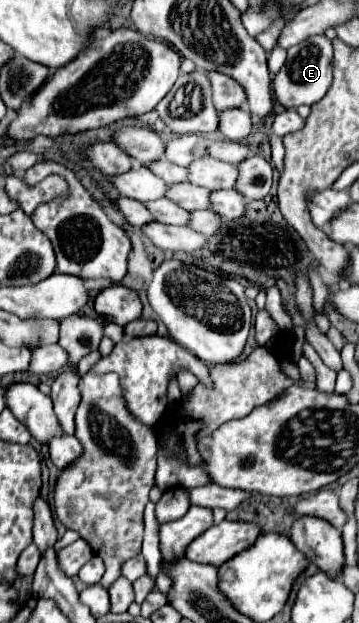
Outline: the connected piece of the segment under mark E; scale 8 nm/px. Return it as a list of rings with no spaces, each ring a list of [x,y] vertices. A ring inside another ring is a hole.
[[[314,35],[306,41],[288,49],[288,59],[280,73],[274,77],[274,97],[286,109],[296,109],[300,105],[314,105],[320,101],[332,85],[332,41],[326,35]]]

